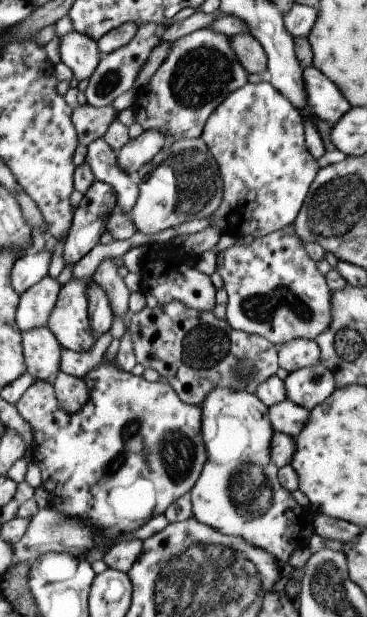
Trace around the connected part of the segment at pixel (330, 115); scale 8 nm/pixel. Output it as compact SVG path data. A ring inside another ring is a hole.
M312 65L302 68L306 102L311 116L334 124L350 108L338 87Z

